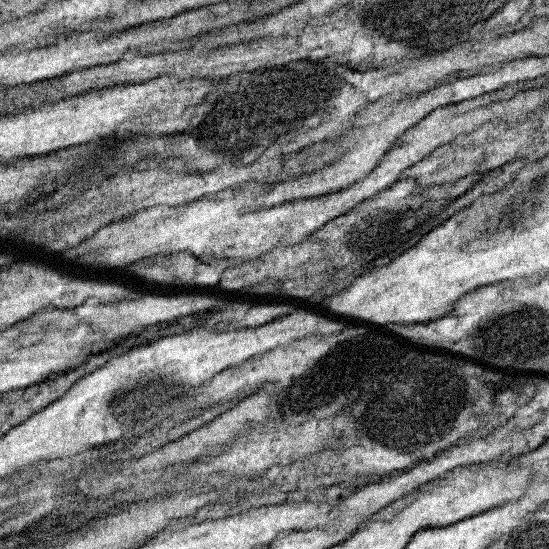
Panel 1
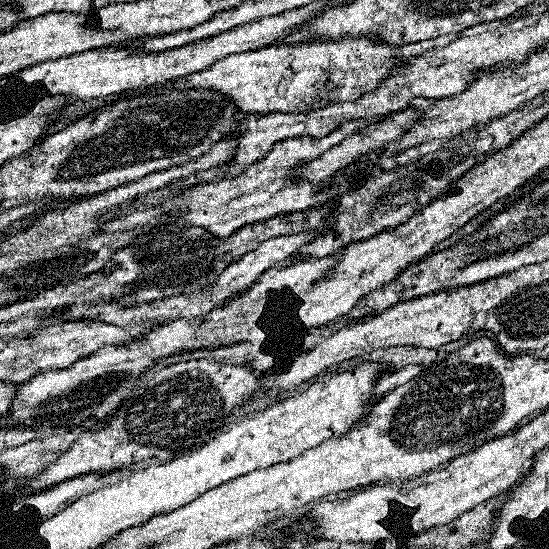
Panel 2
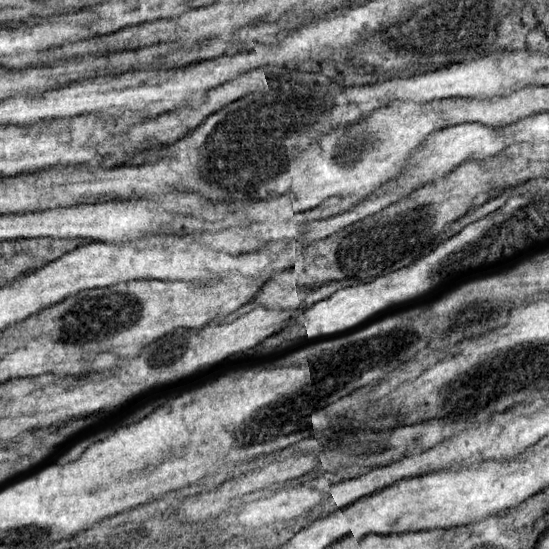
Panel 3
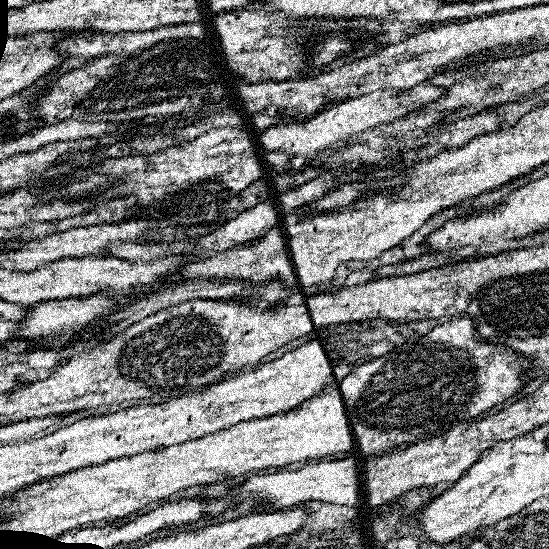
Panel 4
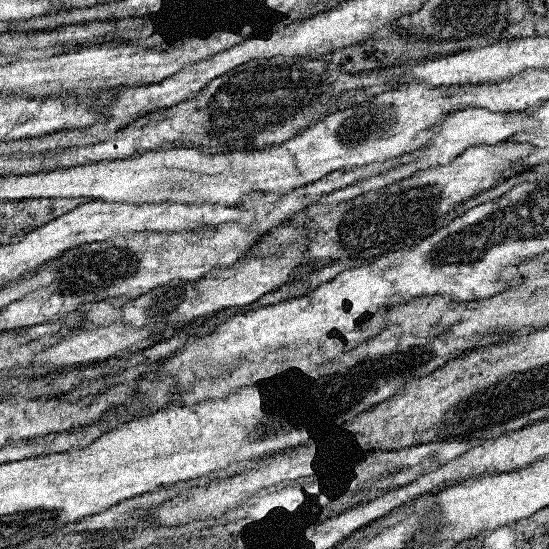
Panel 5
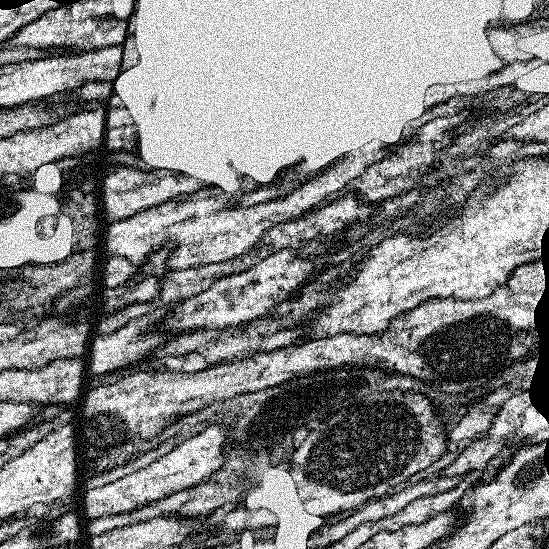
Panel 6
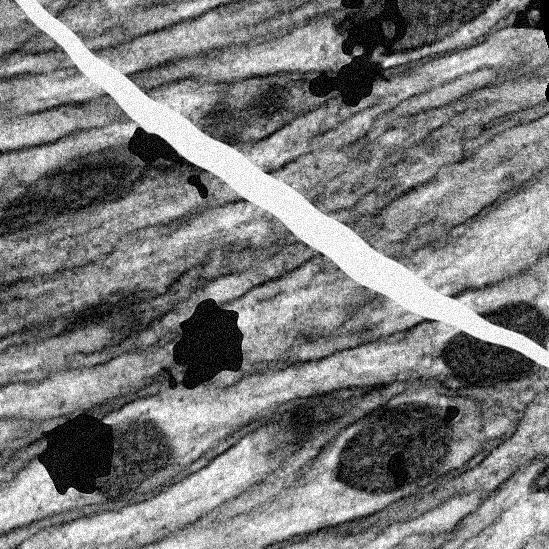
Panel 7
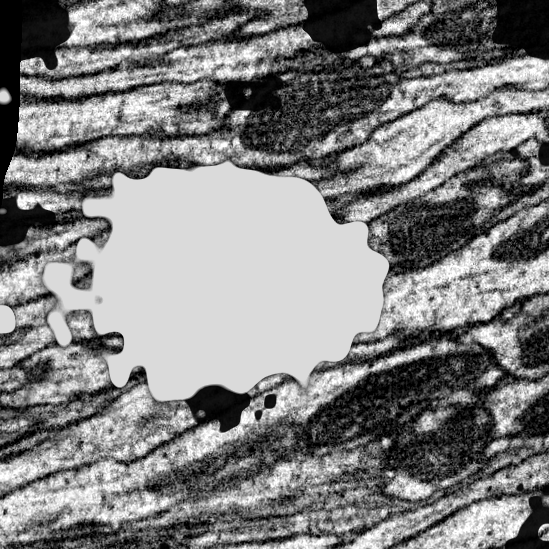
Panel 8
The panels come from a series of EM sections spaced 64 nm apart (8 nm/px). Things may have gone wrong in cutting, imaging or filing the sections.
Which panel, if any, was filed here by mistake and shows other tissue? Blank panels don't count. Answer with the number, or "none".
none

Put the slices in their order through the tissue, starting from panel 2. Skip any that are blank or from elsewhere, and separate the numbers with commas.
2, 4, 7, 6, 1, 8, 3, 5

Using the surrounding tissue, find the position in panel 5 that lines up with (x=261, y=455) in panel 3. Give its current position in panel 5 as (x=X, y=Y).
(x=273, y=451)

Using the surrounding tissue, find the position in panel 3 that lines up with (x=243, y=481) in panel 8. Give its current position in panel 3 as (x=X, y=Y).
(x=179, y=483)

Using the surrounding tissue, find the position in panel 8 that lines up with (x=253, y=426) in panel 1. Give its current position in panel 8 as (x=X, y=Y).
(x=279, y=453)

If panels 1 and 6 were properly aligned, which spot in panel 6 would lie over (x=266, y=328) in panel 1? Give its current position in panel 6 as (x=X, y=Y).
(x=204, y=374)

